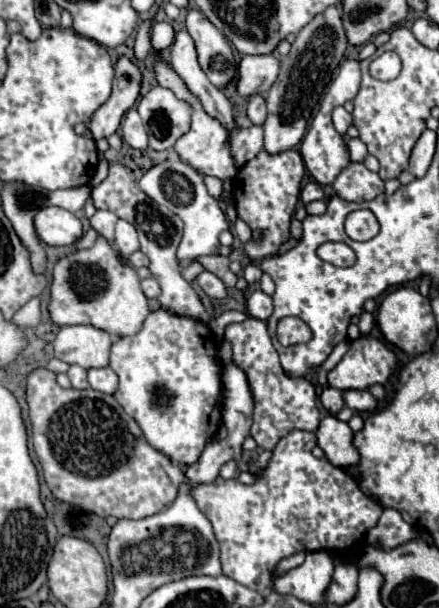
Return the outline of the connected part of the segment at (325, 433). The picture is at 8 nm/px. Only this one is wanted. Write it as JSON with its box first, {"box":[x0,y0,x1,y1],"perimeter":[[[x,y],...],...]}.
{"box":[316,415,358,467],"perimeter":[[[328,415],[320,421],[320,427],[316,431],[318,445],[322,447],[324,455],[336,465],[336,467],[350,467],[358,461],[358,453],[352,445],[352,429],[348,423],[340,421],[334,415]]]}

